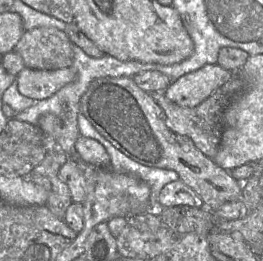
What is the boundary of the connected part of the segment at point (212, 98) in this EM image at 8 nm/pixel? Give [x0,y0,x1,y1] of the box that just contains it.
[151,73,243,160]

